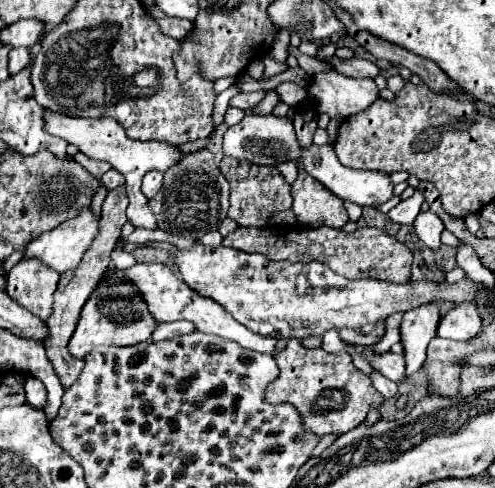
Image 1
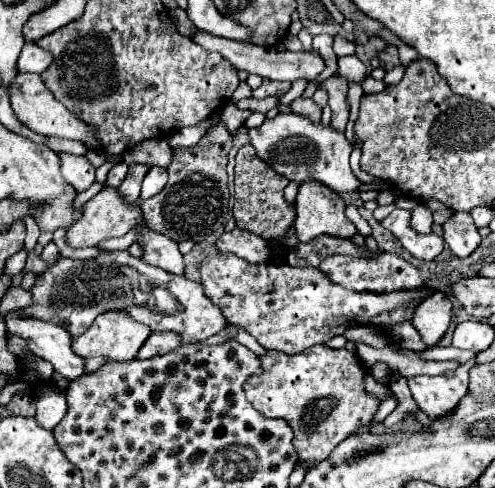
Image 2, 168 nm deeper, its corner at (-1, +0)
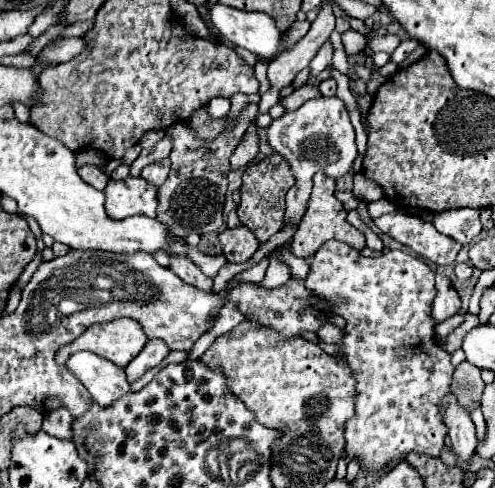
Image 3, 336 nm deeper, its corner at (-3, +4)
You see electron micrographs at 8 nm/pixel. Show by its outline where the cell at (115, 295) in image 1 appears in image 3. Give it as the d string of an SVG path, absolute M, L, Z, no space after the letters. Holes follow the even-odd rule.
M118 318L114 322L102 322L90 326L82 336L72 343L62 346L55 355L58 365L64 365L67 359L78 351L90 351L120 368L126 368L128 362L144 348L146 334L142 326L130 318Z

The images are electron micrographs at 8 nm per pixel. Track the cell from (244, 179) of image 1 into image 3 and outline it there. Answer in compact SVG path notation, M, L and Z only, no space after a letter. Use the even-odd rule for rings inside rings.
M278 154L266 156L264 160L246 166L244 176L242 176L242 188L240 188L240 204L236 212L238 212L240 222L246 228L254 230L260 242L266 242L272 234L276 234L282 228L284 212L286 212L284 196L292 184L294 184L294 176L290 176L288 164Z

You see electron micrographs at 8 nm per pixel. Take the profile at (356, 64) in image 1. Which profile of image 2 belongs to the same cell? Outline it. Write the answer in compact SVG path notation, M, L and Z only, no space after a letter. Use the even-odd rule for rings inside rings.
M198 30L192 36L192 40L196 44L200 44L202 48L208 48L210 52L220 52L234 68L246 70L248 74L258 74L258 76L270 78L270 80L288 80L288 82L294 82L298 78L314 80L324 70L324 60L316 52L288 52L288 50L276 52L274 48L264 48L264 46L256 46L256 44L242 44L242 42L220 38L220 36L202 32L202 30Z

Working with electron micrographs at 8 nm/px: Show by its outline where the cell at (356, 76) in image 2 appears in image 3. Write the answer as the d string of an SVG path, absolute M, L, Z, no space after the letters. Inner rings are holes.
M396 35L376 36L369 41L369 47L373 52L386 52L392 54L401 40Z

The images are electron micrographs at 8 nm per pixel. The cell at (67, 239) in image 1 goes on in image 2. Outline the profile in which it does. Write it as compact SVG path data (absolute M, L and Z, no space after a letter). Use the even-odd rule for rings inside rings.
M106 186L102 192L98 192L92 200L88 200L84 204L84 214L82 218L72 226L68 228L68 244L72 248L84 248L84 246L96 246L98 242L102 240L108 240L108 238L114 238L114 236L124 236L126 232L130 232L132 228L136 228L138 224L142 222L142 210L140 210L140 204L128 204L118 188L110 188Z

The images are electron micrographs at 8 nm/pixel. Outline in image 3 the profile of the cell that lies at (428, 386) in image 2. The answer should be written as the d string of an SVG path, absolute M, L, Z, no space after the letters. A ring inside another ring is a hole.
M448 392L442 398L442 420L448 428L448 436L452 440L452 450L462 460L468 460L476 448L476 428L474 428L474 422L470 420L468 410L458 404L458 400L452 392Z

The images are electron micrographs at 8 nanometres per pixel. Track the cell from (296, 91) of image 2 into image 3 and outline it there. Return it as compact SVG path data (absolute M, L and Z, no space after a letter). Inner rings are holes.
M324 42L322 48L318 50L316 58L308 66L310 68L310 78L316 78L330 62L332 62L332 46L330 46L330 42Z

